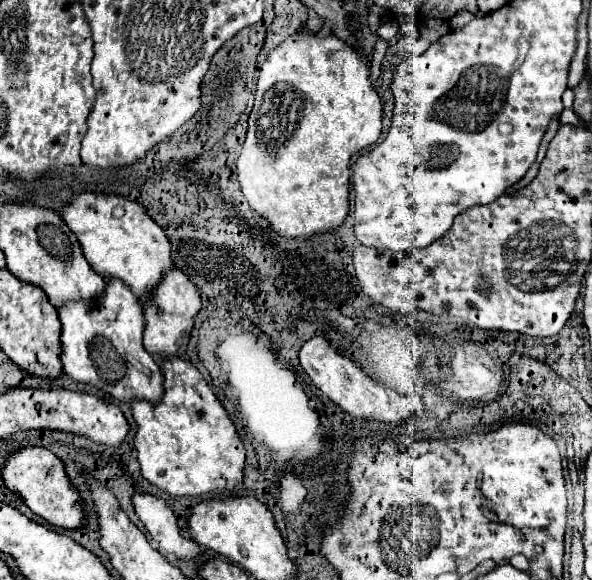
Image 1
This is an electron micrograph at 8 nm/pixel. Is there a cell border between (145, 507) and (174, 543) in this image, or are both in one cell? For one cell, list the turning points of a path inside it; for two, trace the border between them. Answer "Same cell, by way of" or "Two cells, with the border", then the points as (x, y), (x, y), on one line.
Same cell, by way of (171, 539)

